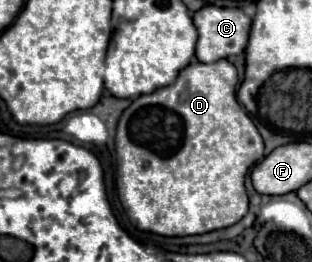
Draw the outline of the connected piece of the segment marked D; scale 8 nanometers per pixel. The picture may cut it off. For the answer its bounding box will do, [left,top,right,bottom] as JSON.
[118,60,264,236]

